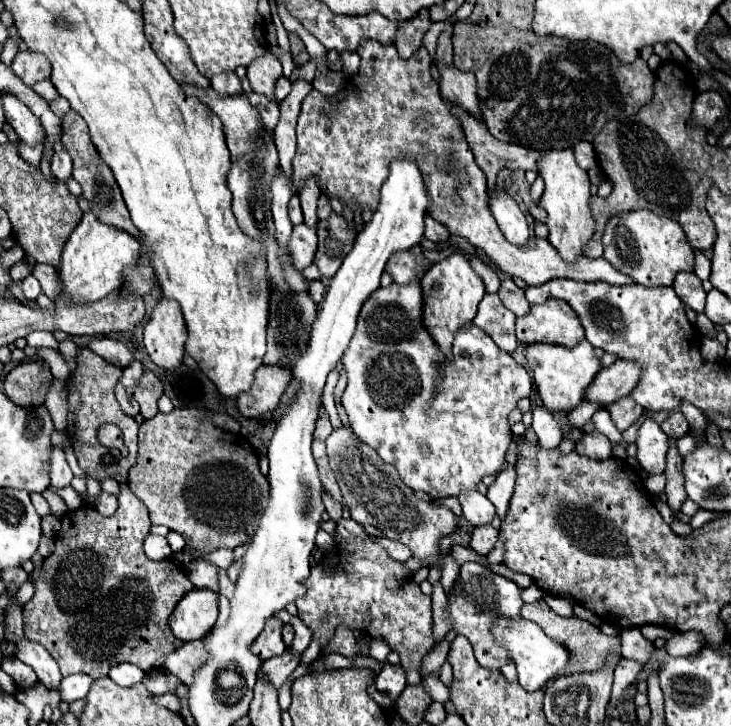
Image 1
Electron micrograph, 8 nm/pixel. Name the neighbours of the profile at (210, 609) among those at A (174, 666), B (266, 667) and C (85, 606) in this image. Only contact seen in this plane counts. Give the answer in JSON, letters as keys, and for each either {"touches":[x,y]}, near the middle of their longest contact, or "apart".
{"A":{"touches":[193,639]},"B":"apart","C":{"touches":[172,612]}}

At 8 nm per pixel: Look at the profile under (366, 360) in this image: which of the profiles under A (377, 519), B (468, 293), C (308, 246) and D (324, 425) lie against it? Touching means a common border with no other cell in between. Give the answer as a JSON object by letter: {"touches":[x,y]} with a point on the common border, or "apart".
{"A":{"touches":[387,463]},"B":{"touches":[428,331]},"C":"apart","D":"apart"}

